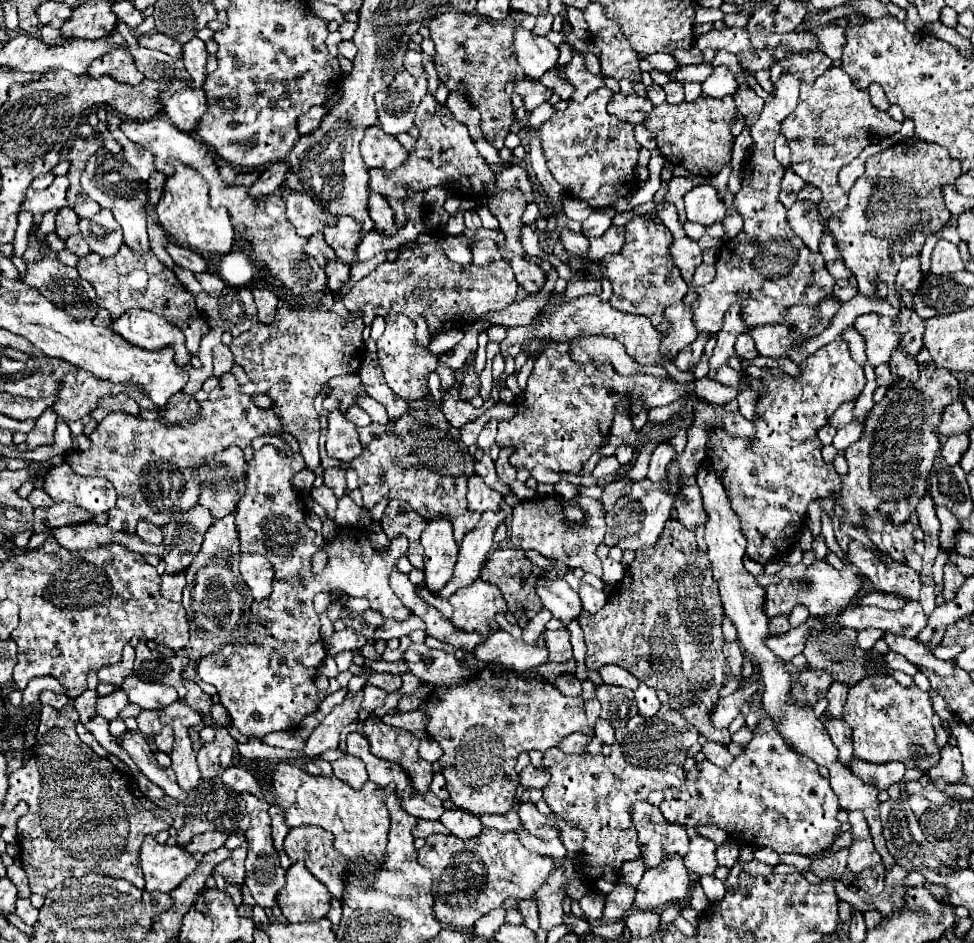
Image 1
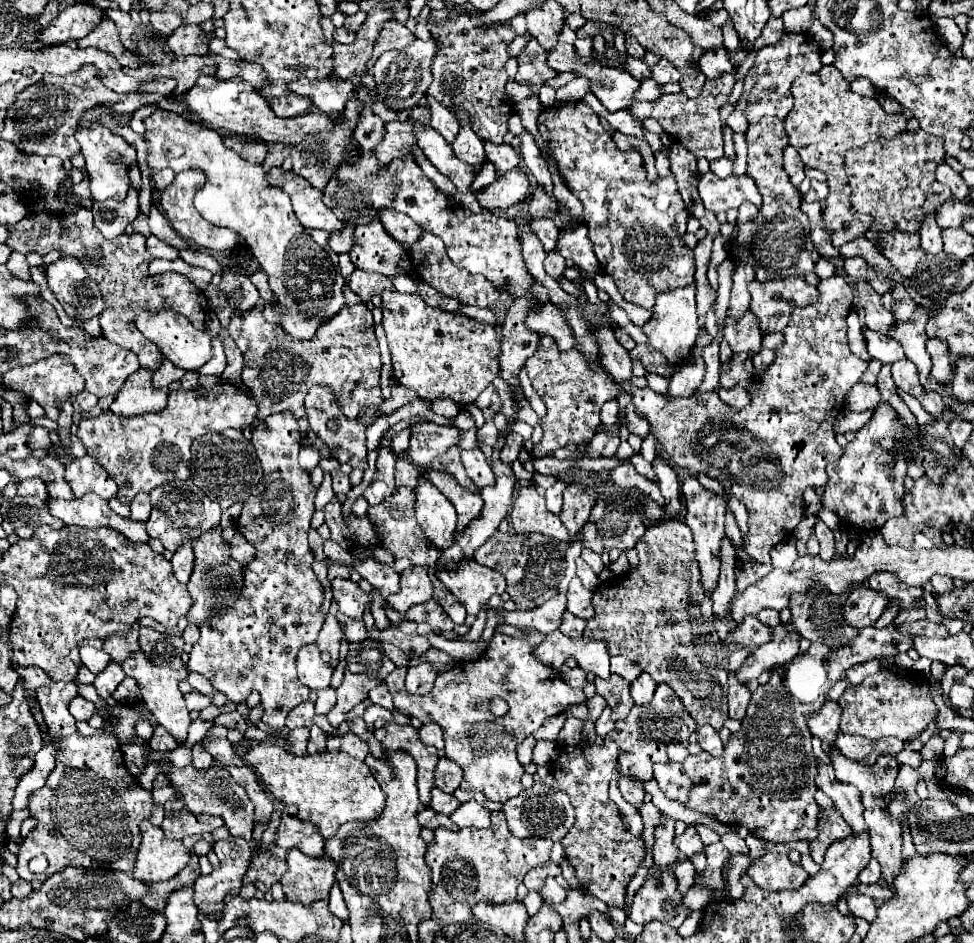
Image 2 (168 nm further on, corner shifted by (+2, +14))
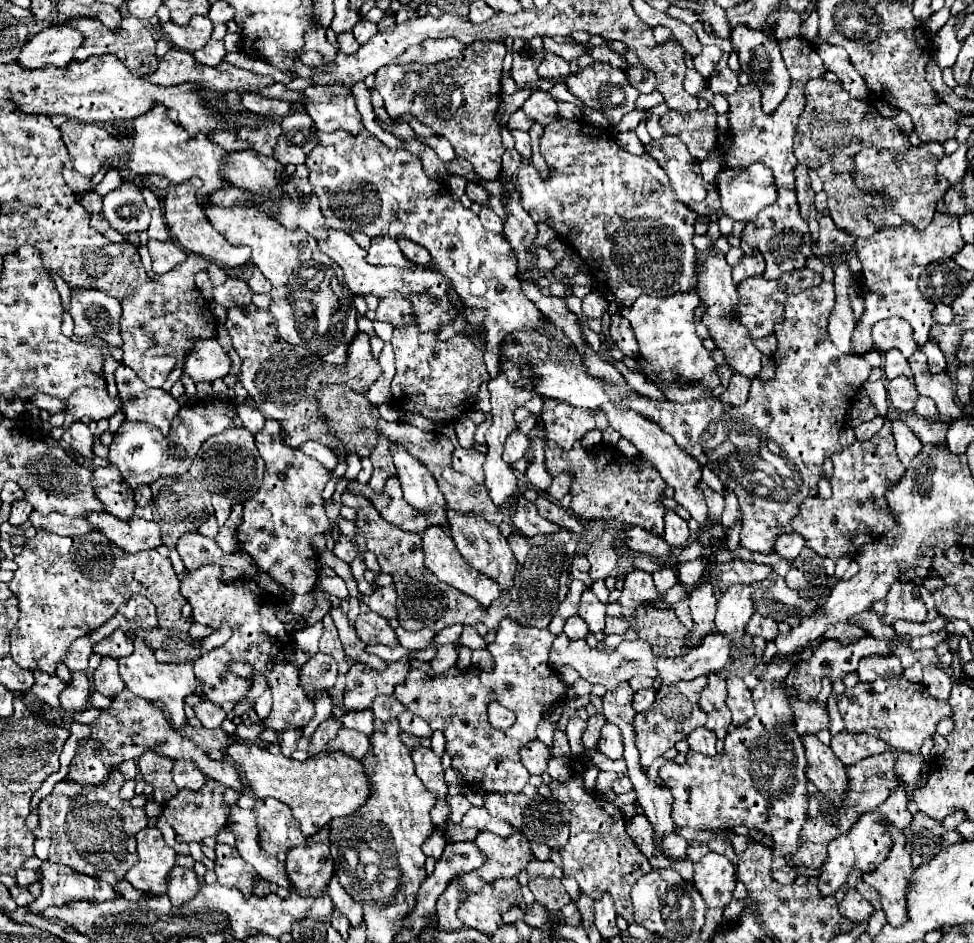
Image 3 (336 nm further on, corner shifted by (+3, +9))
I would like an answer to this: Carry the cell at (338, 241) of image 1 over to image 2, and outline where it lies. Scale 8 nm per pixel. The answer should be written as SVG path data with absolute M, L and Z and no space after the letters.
M373 217L369 225L355 225L353 231L355 245L349 251L355 267L363 271L377 271L389 277L397 291L401 293L419 293L417 283L403 271L397 269L397 261L405 255L405 249L385 233L379 217Z

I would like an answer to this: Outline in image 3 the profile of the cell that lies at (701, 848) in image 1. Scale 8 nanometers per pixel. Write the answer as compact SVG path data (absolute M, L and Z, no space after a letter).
M668 834L668 838L662 838L662 852L666 856L670 856L672 860L684 860L686 858L686 848L688 848L688 842L678 836L678 834Z

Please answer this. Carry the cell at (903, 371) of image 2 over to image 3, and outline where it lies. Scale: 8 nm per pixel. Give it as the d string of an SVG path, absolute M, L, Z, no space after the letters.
M898 376L896 380L888 382L888 400L896 410L910 412L914 408L916 398L918 398L918 392L912 380Z

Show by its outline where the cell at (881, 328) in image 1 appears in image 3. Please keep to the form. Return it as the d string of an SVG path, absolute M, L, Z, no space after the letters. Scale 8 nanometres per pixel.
M888 350L886 352L886 366L884 366L886 378L894 380L898 376L906 376L912 378L912 370L908 366L908 360L898 352L898 350Z

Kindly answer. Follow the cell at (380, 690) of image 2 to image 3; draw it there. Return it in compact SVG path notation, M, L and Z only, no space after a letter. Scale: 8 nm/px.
M408 710L400 714L400 726L402 726L404 732L414 734L414 736L418 736L420 740L432 736L432 728L428 726L428 722L424 722L422 718L416 718L416 716L414 716L412 712L408 712Z

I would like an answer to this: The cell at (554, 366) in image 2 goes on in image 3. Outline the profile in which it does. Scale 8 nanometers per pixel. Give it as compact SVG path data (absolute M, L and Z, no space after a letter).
M544 398L540 418L546 422L546 440L558 442L564 450L570 450L574 442L594 428L594 410L574 408L550 398Z

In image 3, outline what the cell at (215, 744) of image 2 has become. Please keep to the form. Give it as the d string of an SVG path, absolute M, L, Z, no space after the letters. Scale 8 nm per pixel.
M190 724L184 726L182 730L184 736L194 740L212 760L222 760L224 756L224 746L228 744L228 734L222 728L208 730L208 728L192 728Z

